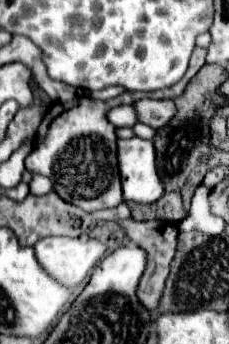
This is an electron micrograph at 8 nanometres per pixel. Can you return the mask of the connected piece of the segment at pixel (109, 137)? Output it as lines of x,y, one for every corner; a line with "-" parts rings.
195,48
185,76
175,86
169,86
165,90
155,90
155,94
125,92
113,100
93,100
85,96
61,104
59,114
53,112
53,108
47,110
47,116
43,118
35,136
37,150
33,148
33,152
27,156
27,170
47,176
53,182
53,188
59,194
59,198
71,202
73,206
79,206
81,210
95,212
95,210
119,206
123,202
123,192
121,192
121,174
117,162
117,130
113,124
105,120
105,112
117,104
133,104
143,96
177,98
179,94
183,94
187,82
205,64
205,56
207,56
207,48

